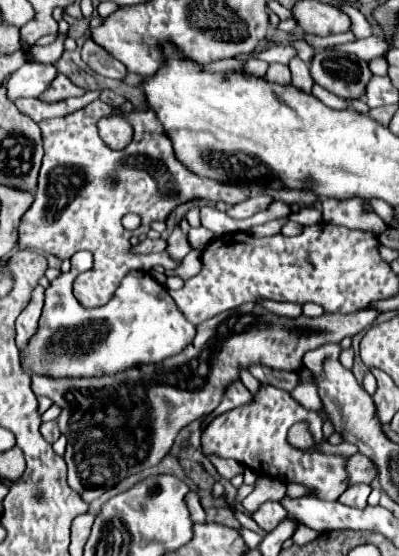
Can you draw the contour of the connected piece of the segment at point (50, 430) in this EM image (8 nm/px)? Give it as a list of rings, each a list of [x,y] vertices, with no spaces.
[[[49,421],[49,423],[41,423],[41,435],[45,437],[47,443],[55,443],[59,439],[59,427],[57,421]]]

